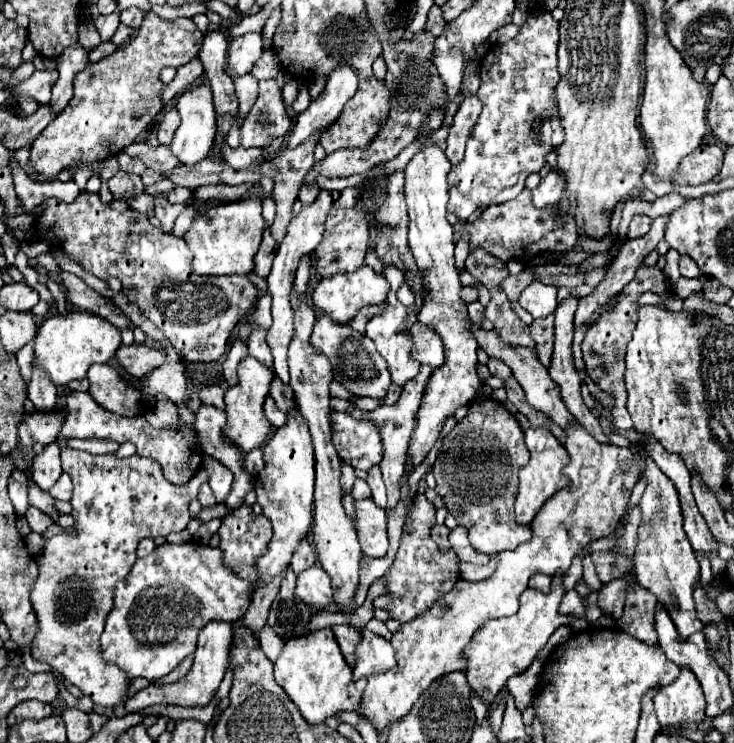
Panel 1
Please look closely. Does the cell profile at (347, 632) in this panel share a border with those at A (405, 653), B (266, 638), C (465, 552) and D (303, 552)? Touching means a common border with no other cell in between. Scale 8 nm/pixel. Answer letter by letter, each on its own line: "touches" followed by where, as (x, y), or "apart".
A: apart
B: apart
C: apart
D: apart

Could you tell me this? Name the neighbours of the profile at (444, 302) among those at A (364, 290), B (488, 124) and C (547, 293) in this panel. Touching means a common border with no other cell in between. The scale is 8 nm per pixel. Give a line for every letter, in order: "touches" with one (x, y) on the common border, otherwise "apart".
A: apart
B: touches (447, 189)
C: apart

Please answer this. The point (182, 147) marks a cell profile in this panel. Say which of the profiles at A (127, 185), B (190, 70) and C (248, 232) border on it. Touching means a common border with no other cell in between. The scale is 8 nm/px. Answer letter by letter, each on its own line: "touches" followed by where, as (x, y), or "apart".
A: apart
B: touches (184, 91)
C: apart

